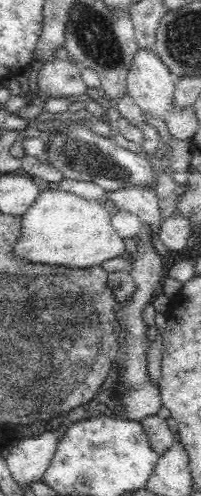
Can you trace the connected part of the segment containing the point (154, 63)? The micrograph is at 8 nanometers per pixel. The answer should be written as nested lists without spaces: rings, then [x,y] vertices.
[[[136,51],[126,83],[128,95],[142,110],[142,115],[165,122],[165,117],[174,110],[175,81],[168,66],[156,53]]]

